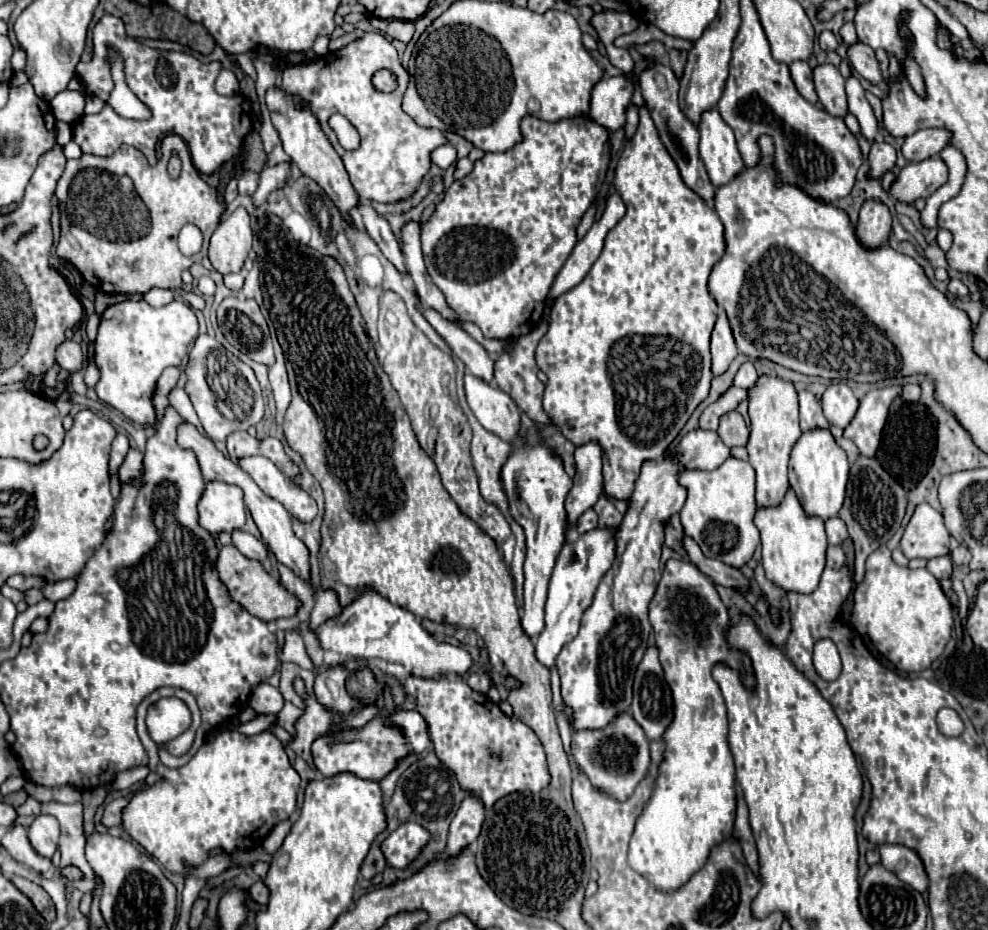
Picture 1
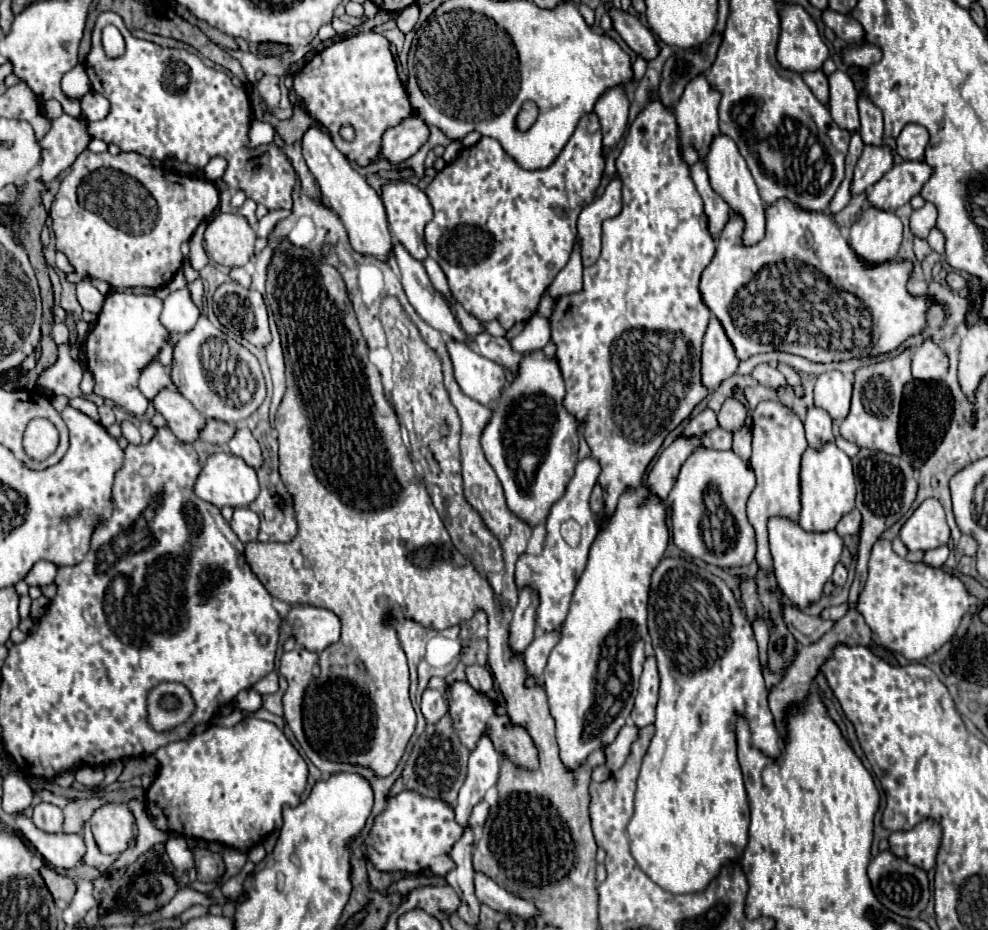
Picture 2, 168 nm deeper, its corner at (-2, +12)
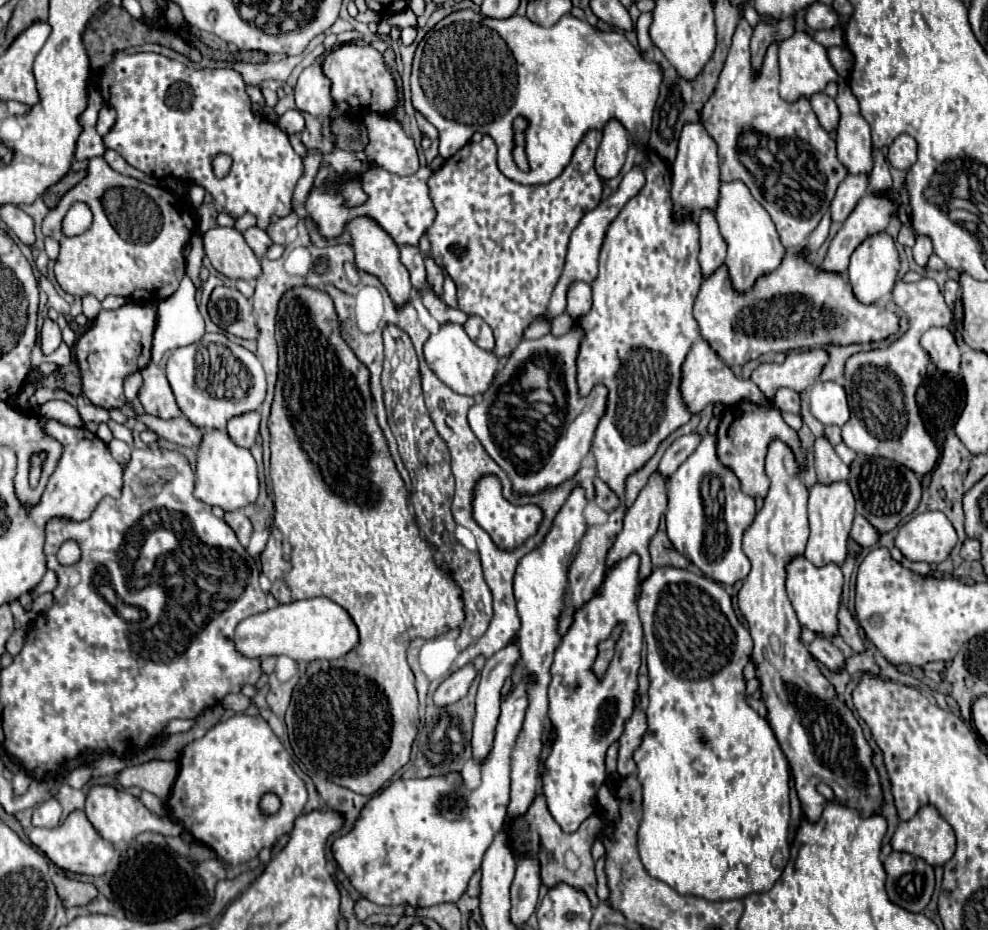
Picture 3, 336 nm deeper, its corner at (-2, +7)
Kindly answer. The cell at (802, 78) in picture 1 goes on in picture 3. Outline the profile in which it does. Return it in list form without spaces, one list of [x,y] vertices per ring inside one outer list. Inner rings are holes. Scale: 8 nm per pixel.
[[[816,93],[816,95],[810,97],[810,103],[812,103],[812,109],[814,109],[820,125],[826,131],[834,131],[836,129],[836,121],[840,119],[836,101],[832,97],[828,97],[826,93]]]

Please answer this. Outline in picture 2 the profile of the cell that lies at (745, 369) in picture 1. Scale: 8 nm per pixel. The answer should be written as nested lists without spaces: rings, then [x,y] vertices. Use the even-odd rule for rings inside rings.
[[[760,364],[760,366],[756,366],[754,372],[752,372],[752,376],[754,376],[762,386],[772,388],[772,390],[776,390],[776,388],[784,388],[784,386],[788,384],[786,378],[784,378],[776,368],[772,368],[772,366],[768,366],[768,364]]]

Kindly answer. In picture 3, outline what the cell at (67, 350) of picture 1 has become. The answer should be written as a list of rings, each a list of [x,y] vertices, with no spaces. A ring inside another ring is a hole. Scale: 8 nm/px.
[[[46,319],[40,331],[40,341],[42,341],[42,351],[48,355],[52,351],[56,351],[62,343],[62,331],[58,327],[58,323],[54,323],[52,319]]]

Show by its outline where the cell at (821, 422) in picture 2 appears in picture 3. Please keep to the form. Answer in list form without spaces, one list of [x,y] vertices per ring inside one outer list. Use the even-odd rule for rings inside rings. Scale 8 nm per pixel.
[[[820,435],[814,439],[814,469],[818,475],[818,481],[840,481],[848,479],[848,465],[840,461],[840,457],[834,453],[834,447],[830,445],[826,435]]]

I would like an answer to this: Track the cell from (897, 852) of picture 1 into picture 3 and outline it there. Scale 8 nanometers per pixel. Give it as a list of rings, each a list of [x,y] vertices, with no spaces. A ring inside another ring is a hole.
[[[922,807],[916,817],[900,823],[890,845],[894,851],[920,857],[932,867],[944,865],[956,851],[954,831],[934,807]]]

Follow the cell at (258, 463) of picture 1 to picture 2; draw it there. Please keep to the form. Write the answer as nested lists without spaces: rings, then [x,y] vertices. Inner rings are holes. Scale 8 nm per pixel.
[[[238,426],[238,428],[236,428],[232,440],[228,442],[228,448],[230,448],[230,452],[242,456],[246,464],[250,464],[250,466],[254,466],[254,468],[260,468],[260,466],[262,466],[260,446],[258,446],[256,438],[252,436],[252,432],[250,432],[246,426]]]

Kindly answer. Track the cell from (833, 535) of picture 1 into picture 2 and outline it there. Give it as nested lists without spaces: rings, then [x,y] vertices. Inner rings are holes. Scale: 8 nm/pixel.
[[[852,510],[850,514],[846,514],[838,526],[836,526],[836,532],[840,536],[846,536],[846,534],[858,534],[860,532],[860,524],[862,524],[862,516],[858,510]]]

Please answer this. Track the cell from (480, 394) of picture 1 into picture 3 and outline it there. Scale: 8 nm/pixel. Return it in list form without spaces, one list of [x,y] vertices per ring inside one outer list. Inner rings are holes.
[[[446,323],[446,325],[442,325],[442,329],[436,335],[430,335],[430,339],[424,345],[424,357],[426,357],[428,365],[434,369],[434,373],[452,391],[456,391],[460,395],[468,395],[468,397],[486,393],[500,367],[500,359],[494,353],[482,351],[478,345],[474,345],[470,341],[470,337],[464,333],[464,327],[456,325],[456,323]]]

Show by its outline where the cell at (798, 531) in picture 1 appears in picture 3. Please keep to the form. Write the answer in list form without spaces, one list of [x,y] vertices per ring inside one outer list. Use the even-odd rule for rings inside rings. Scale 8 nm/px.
[[[796,555],[786,565],[786,589],[788,589],[788,597],[792,601],[792,607],[798,615],[798,621],[804,627],[808,627],[824,637],[830,637],[838,631],[836,611],[838,611],[838,605],[842,599],[842,583],[844,583],[842,571],[836,563],[816,567],[804,555]]]

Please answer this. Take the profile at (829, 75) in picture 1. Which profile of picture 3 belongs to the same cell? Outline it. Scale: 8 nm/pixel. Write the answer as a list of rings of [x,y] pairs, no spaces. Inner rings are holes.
[[[846,81],[838,83],[836,105],[840,109],[840,123],[836,127],[838,159],[850,173],[870,173],[872,169],[872,141],[870,125],[860,113],[858,99]]]

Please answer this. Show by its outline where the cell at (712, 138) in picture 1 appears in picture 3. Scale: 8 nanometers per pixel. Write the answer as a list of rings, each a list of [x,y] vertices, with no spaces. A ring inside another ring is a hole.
[[[722,181],[720,183],[720,197],[716,205],[716,219],[720,225],[720,233],[728,243],[726,265],[734,283],[736,291],[752,289],[756,277],[774,271],[784,257],[784,247],[772,225],[768,211],[752,197],[750,189],[742,181]]]

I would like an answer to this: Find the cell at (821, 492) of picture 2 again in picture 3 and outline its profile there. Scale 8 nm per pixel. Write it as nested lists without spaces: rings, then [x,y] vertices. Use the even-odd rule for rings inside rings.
[[[848,481],[812,485],[810,501],[808,501],[808,517],[810,517],[810,537],[808,537],[804,555],[814,565],[826,565],[828,561],[842,565],[846,559],[848,533],[850,533],[852,521],[854,521],[854,495],[850,491]]]

